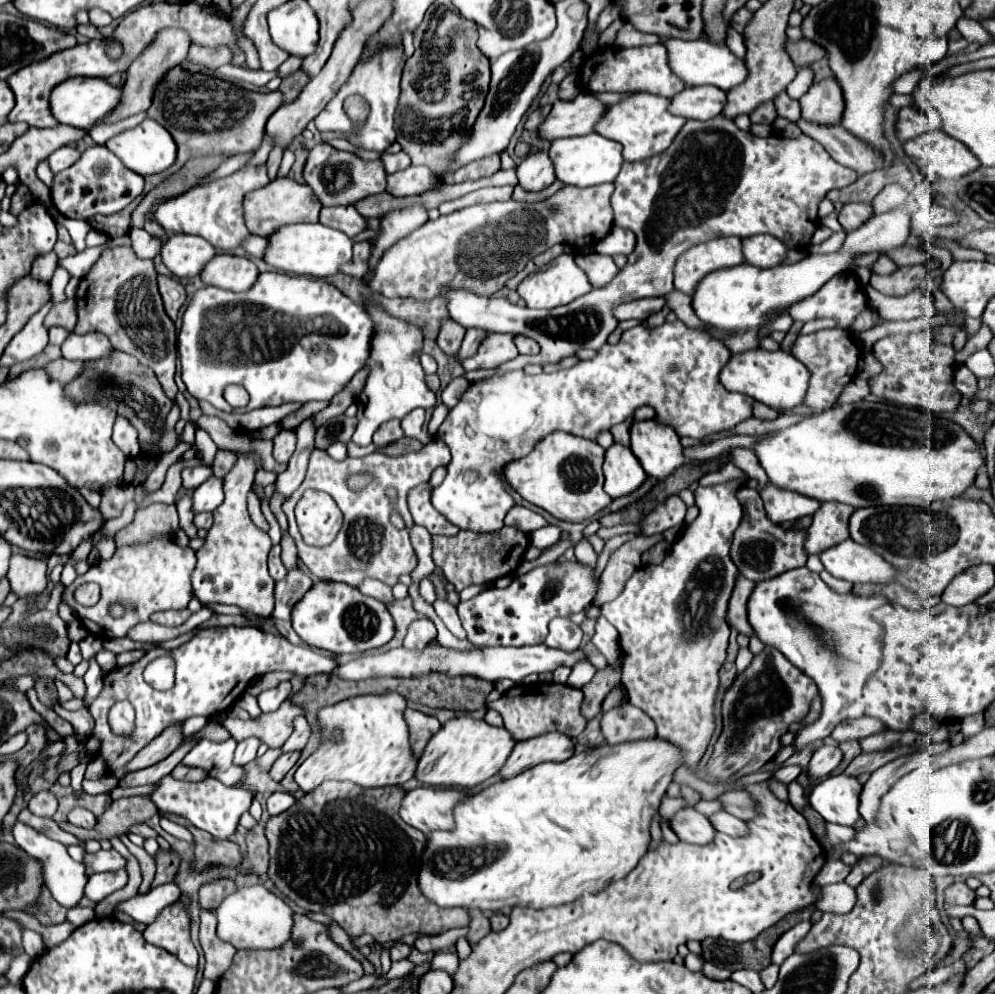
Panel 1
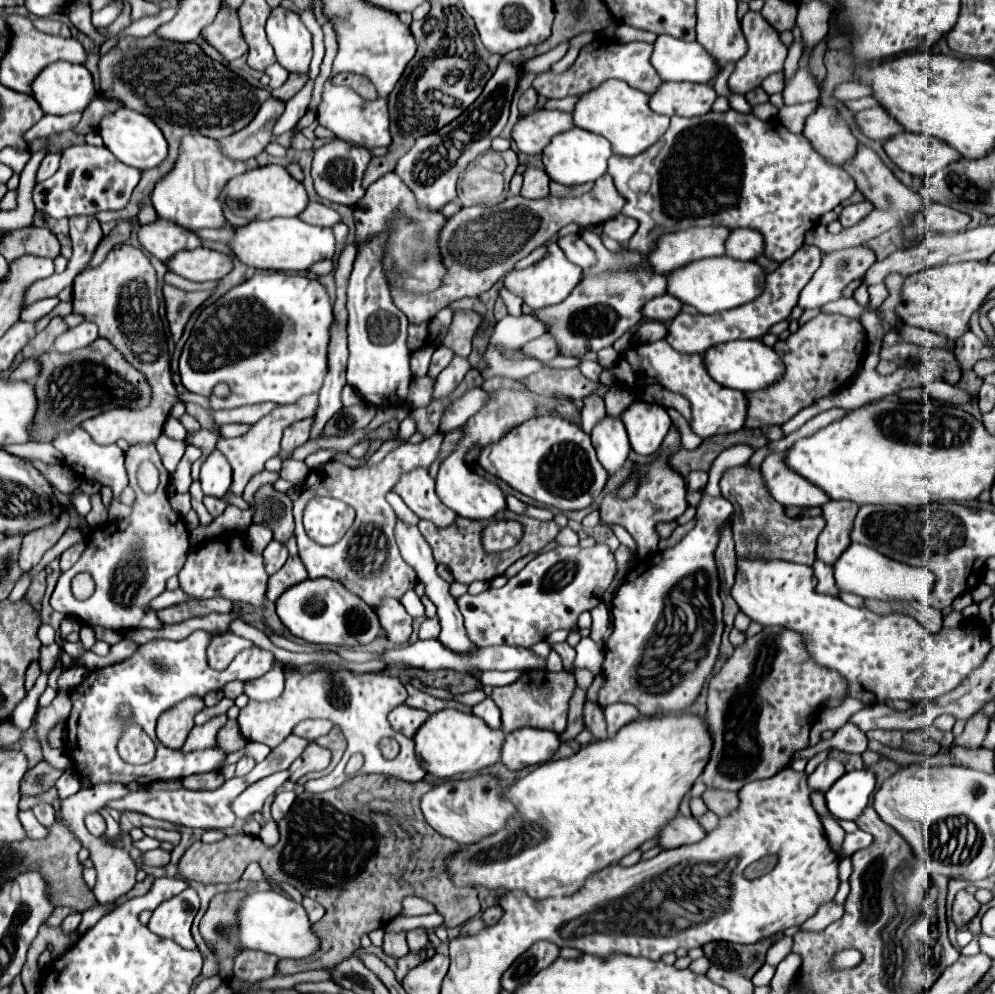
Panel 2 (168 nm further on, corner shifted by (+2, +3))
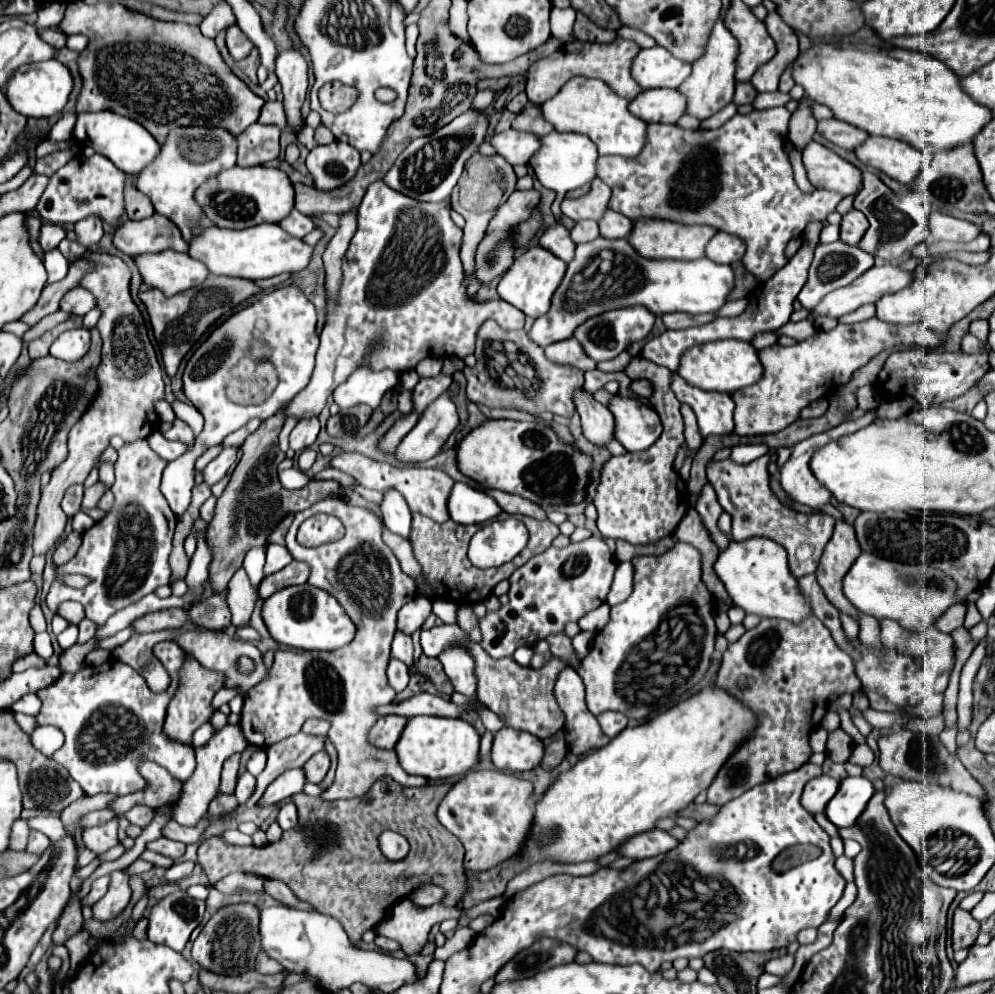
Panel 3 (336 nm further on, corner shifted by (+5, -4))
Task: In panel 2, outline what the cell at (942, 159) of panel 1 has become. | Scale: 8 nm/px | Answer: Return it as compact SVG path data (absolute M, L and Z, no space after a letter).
M901 132L893 136L883 148L901 170L919 178L933 176L945 168L945 164L953 164L953 160L963 158L955 148L943 144L943 140L913 132Z

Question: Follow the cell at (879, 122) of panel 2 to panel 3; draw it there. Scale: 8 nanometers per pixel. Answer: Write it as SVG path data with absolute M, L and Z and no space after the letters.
M822 119L822 121L818 121L816 131L824 139L828 139L830 143L834 143L838 147L844 147L844 149L856 149L868 137L868 133L864 133L862 129L850 127L848 123L838 121L838 119Z

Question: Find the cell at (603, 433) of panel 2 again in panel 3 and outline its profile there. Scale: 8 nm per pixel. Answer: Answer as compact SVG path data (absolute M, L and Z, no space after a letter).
M584 387L580 391L574 391L574 405L582 419L582 431L584 437L590 439L594 445L604 447L606 441L614 437L614 417L608 411L606 405L598 403L592 393L588 393Z

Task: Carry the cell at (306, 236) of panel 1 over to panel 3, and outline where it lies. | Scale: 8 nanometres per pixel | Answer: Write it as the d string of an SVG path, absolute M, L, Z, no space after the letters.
M258 225L242 231L216 227L206 227L188 243L188 255L202 261L212 275L244 277L244 279L266 279L280 273L302 271L312 257L312 247L302 239L290 237L278 225Z

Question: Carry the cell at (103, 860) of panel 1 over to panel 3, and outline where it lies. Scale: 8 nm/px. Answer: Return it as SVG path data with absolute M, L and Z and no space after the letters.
M176 861L176 863L166 871L166 879L168 879L170 883L176 883L176 881L180 881L182 877L188 877L188 875L192 873L192 869L194 869L194 863L192 863L192 861Z

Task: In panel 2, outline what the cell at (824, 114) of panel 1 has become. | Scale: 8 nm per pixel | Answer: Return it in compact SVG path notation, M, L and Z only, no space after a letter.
M819 104L819 108L809 116L803 134L835 166L843 166L843 162L857 150L857 140L851 134L849 124L833 106L827 104Z

